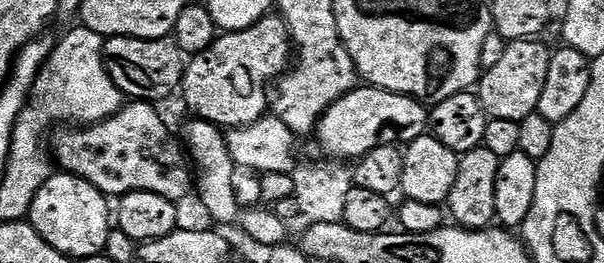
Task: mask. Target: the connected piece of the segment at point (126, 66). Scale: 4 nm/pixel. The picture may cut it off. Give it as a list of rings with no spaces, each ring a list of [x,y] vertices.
[[[129,35],[105,38],[104,64],[118,89],[132,101],[157,101],[181,90],[184,81],[185,56],[171,38],[135,39]]]

